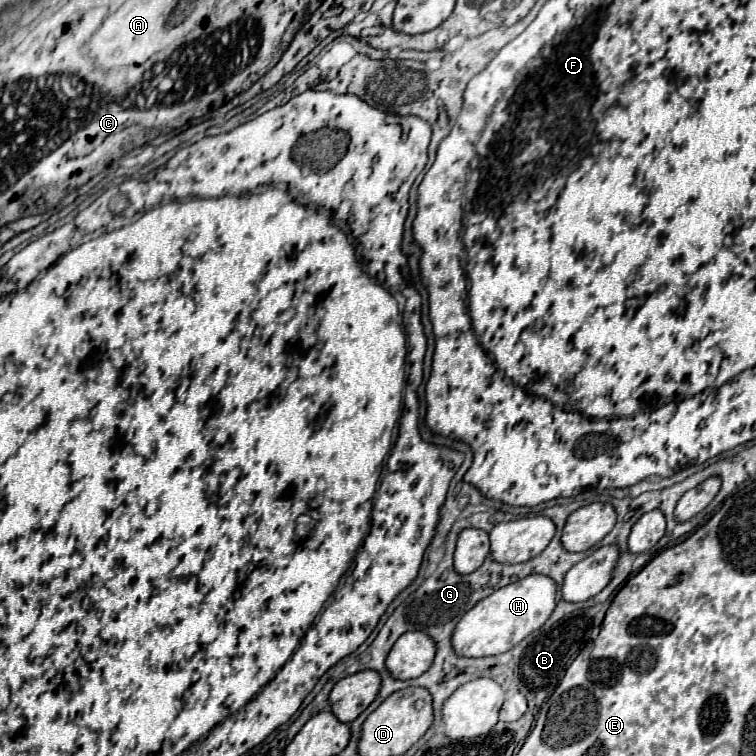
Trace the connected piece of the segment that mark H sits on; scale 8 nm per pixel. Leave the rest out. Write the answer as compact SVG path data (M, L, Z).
M531 574L523 580L517 580L505 588L495 590L493 594L479 600L455 626L451 636L451 646L457 656L463 658L481 658L495 656L511 650L525 636L539 630L555 610L557 586L549 576Z

